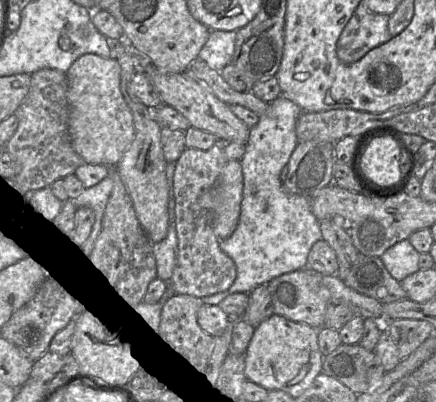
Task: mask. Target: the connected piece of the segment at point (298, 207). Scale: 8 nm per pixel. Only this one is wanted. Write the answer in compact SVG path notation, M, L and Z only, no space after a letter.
M280 95L268 103L266 112L259 117L258 123L250 128L245 153L240 160L243 193L238 225L230 237L220 241L221 250L235 263L236 279L227 290L201 298L203 304L219 305L229 295L249 294L256 287L267 284L282 274L306 268L309 251L317 241L322 239L320 223L311 211L309 197L287 193L280 180L281 170L289 162L298 144L296 122L302 112L297 104Z

